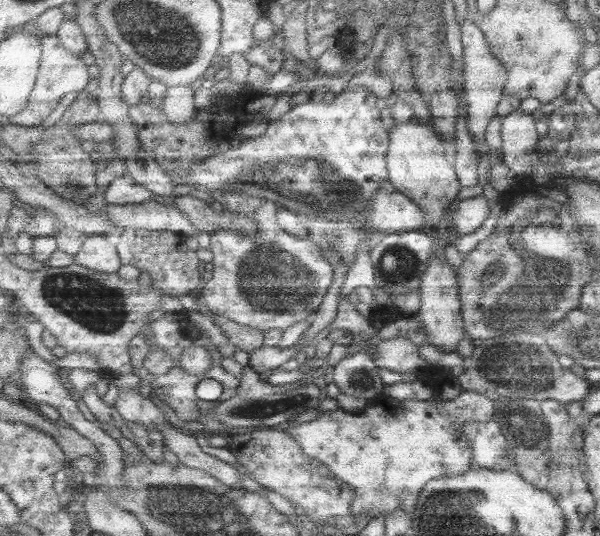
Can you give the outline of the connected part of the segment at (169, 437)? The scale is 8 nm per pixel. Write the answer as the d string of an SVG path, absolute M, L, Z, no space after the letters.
M166 425L160 433L164 435L164 447L178 457L180 465L188 465L192 469L202 469L202 471L214 475L216 479L220 479L222 483L226 483L234 489L246 491L244 483L238 477L238 469L220 461L218 457L202 451L196 437L192 437L190 433L186 433L180 427L170 427L170 425Z

